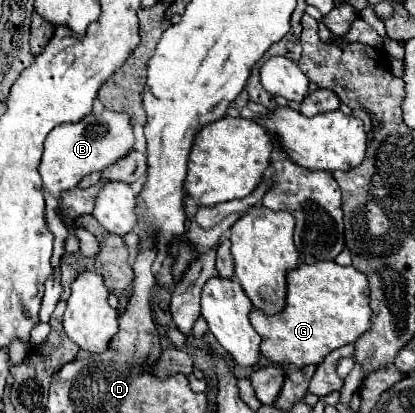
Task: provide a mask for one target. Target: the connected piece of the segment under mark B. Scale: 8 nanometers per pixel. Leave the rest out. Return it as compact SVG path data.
M104 110L102 114L96 116L88 114L76 124L60 124L50 132L44 144L42 162L38 166L38 172L44 182L42 186L60 202L62 194L76 188L86 174L100 172L102 168L110 166L114 160L122 158L132 148L134 148L134 134L130 118L126 114Z

